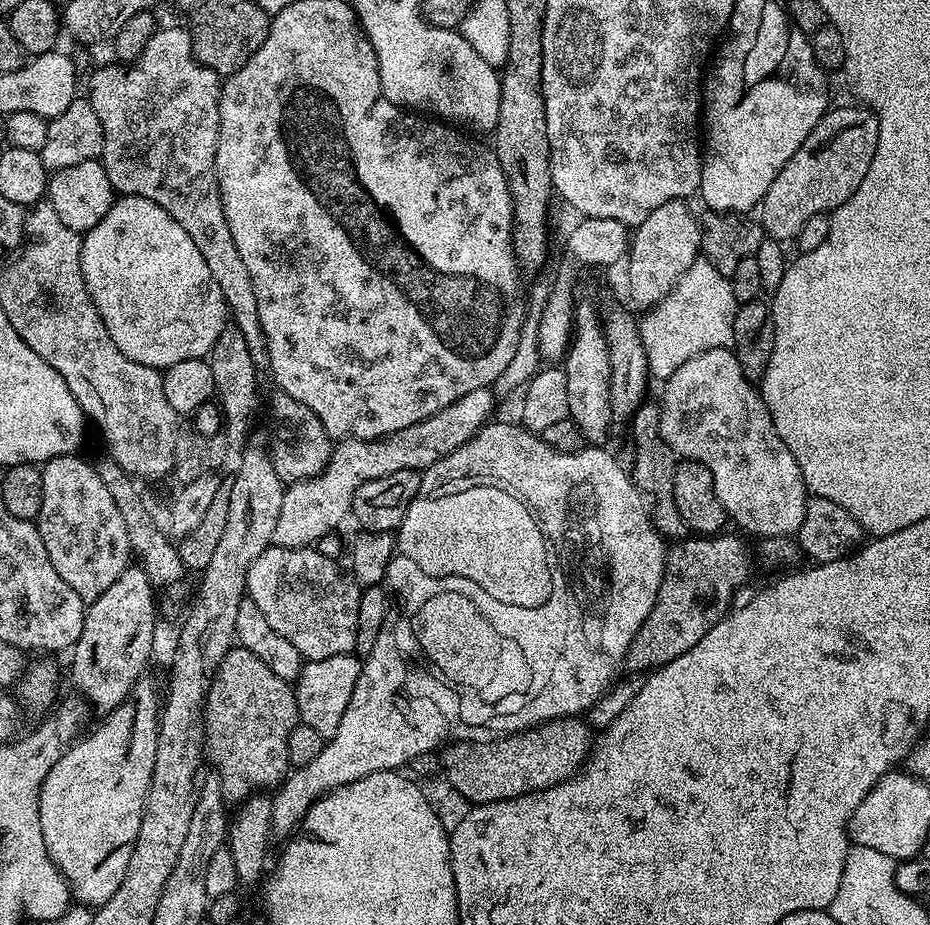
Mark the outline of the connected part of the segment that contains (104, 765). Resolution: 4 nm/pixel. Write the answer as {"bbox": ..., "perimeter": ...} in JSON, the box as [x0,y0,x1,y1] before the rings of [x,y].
{"bbox":[40,678,161,906],"perimeter":[[[147,678],[136,681],[130,694],[92,733],[81,735],[50,766],[50,774],[40,787],[40,821],[42,838],[46,842],[48,856],[68,882],[71,895],[76,895],[81,905],[99,906],[105,904],[122,886],[126,866],[130,866],[130,854],[134,854],[134,842],[142,826],[142,814],[146,806],[146,794],[150,778],[154,774],[154,750],[158,750],[160,729],[161,697],[156,697],[152,684]]]}

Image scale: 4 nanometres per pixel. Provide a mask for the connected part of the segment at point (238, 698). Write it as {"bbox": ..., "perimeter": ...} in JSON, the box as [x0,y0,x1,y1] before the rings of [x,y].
{"bbox":[204,646,299,801],"perimeter":[[[234,646],[224,655],[204,700],[204,751],[207,763],[216,767],[213,768],[214,775],[220,780],[220,792],[225,801],[247,800],[253,794],[275,789],[283,781],[290,771],[286,742],[299,719],[295,687],[278,678],[278,674],[274,674],[258,654],[250,654],[250,650]]]}

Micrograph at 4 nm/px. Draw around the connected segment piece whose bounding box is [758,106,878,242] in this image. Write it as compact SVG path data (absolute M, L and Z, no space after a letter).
M833 107L825 112L810 138L794 150L794 158L778 170L778 178L770 182L770 190L766 190L758 205L758 223L765 237L781 242L795 241L809 218L831 213L862 186L862 178L866 178L870 162L874 162L874 150L878 146L878 118L871 108L855 107Z

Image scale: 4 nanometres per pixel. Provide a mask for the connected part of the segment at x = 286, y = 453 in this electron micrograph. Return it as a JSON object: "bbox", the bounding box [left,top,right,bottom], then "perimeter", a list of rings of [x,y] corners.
{"bbox":[267,394,333,485],"perimeter":[[[276,394],[272,400],[272,444],[269,443],[267,449],[268,457],[274,462],[274,471],[277,472],[278,478],[284,485],[297,484],[300,480],[314,478],[318,475],[330,462],[333,447],[333,437],[328,435],[326,426],[322,426],[318,414],[314,414],[314,410],[310,410],[310,406],[302,406],[302,402],[298,402],[294,398]]]}

